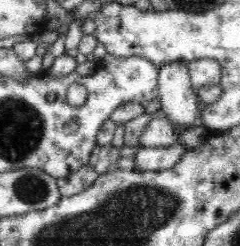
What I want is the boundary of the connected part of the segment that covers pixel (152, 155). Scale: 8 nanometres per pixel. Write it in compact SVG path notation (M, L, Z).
M178 143L166 147L144 147L138 145L133 160L137 170L166 171L166 169L172 169L171 167L174 167L187 151L188 149Z

